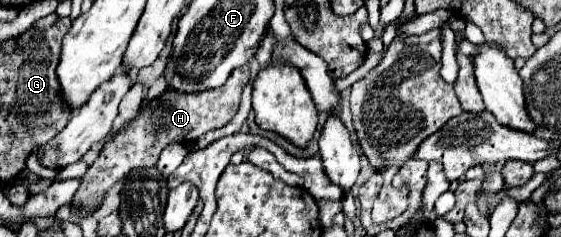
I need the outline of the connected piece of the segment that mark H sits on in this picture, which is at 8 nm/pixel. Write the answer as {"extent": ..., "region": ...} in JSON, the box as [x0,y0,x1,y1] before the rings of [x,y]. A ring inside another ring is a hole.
{"extent":[73,66,249,218],"region":[[[239,66],[233,70],[233,74],[227,78],[225,86],[221,88],[209,88],[201,90],[199,94],[181,94],[179,90],[167,88],[159,98],[143,102],[139,112],[125,122],[125,126],[105,142],[105,146],[99,150],[97,160],[89,166],[87,174],[83,176],[81,190],[73,196],[73,210],[79,218],[91,216],[97,206],[103,202],[107,196],[109,188],[113,188],[123,174],[127,174],[135,166],[155,166],[159,152],[171,144],[171,142],[181,142],[181,144],[191,144],[195,142],[201,134],[225,126],[235,112],[239,110],[241,104],[241,92],[245,84],[249,82],[249,68]]]}

